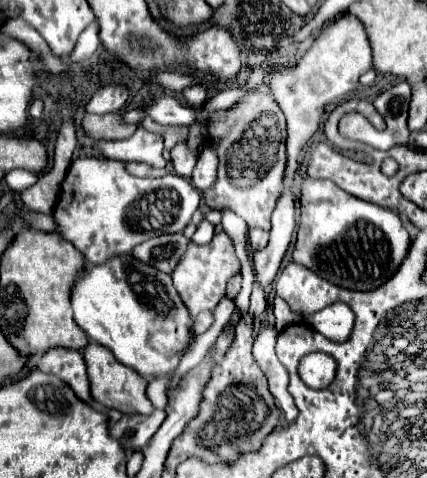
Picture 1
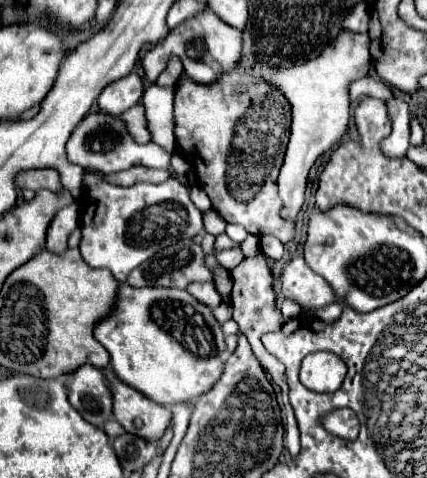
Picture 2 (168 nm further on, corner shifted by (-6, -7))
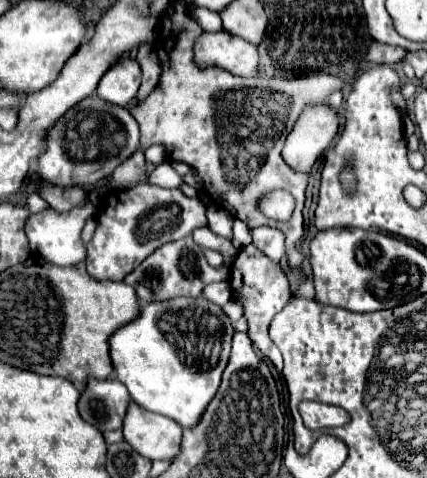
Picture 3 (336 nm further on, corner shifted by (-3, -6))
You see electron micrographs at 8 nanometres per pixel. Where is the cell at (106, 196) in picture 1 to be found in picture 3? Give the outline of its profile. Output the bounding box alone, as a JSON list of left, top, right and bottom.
[87,184,207,280]

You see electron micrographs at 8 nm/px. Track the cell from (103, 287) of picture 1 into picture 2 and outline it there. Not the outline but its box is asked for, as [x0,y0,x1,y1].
[94,283,226,407]

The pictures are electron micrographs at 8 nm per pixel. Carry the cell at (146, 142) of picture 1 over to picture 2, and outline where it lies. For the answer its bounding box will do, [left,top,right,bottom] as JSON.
[66,111,170,173]

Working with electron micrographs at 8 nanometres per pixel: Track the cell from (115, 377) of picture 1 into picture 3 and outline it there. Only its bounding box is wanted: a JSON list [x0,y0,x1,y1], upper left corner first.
[123,402,183,460]

